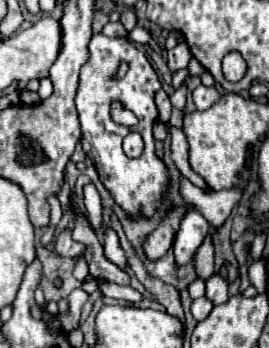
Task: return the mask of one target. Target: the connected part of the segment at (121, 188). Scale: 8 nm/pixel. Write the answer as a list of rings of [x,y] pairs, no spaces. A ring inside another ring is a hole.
[[[104,34],[92,36],[90,60],[82,66],[80,86],[76,92],[76,108],[78,108],[80,128],[82,128],[80,144],[86,156],[94,162],[104,186],[112,192],[114,200],[130,216],[136,216],[142,210],[144,216],[150,218],[158,208],[158,200],[162,198],[164,188],[168,186],[168,168],[154,154],[152,124],[158,118],[158,110],[154,104],[156,90],[160,90],[160,80],[154,68],[150,66],[148,58],[128,38],[108,38]],[[122,60],[126,60],[130,66],[126,72],[126,78],[112,82],[112,70],[118,70],[118,64]],[[112,102],[120,102],[126,110],[134,112],[138,118],[138,124],[134,128],[116,124],[110,116]],[[130,130],[142,134],[144,138],[144,150],[138,158],[128,158],[122,152],[122,136],[126,136]]]

